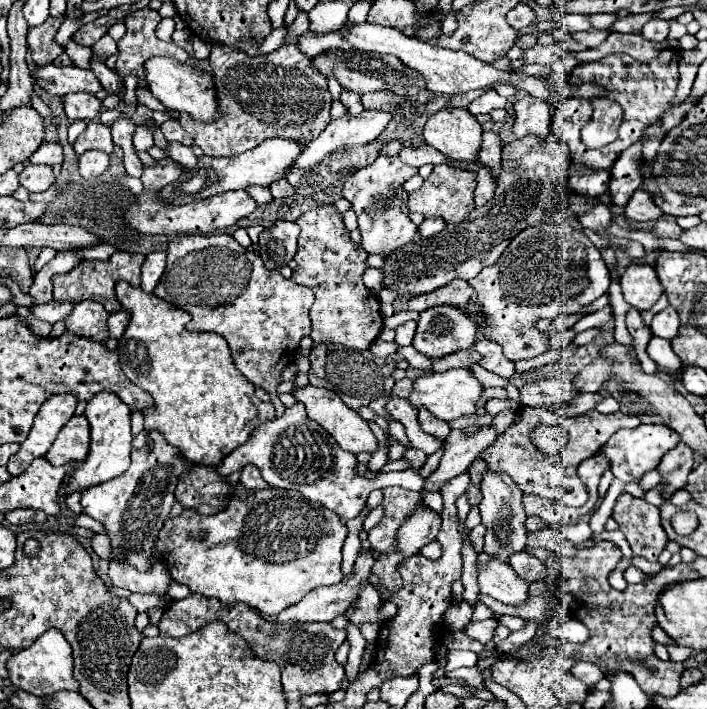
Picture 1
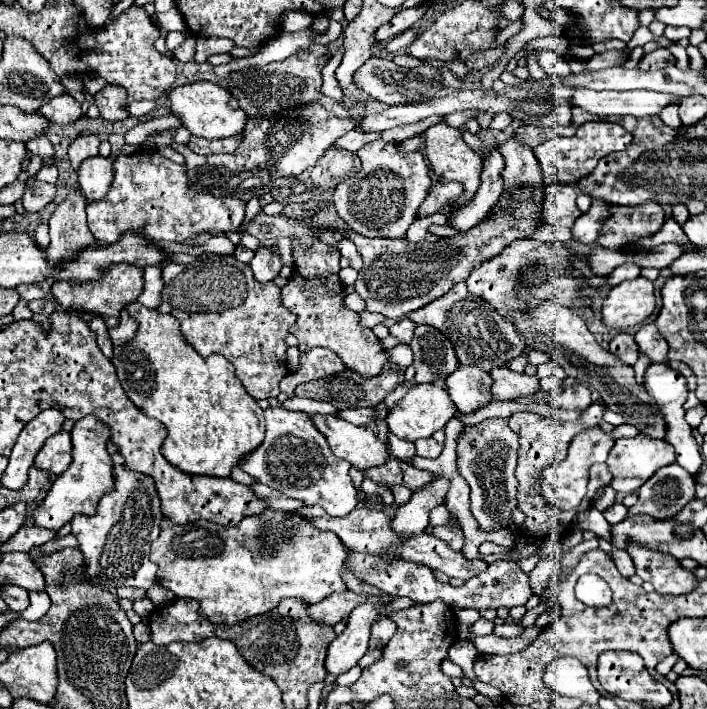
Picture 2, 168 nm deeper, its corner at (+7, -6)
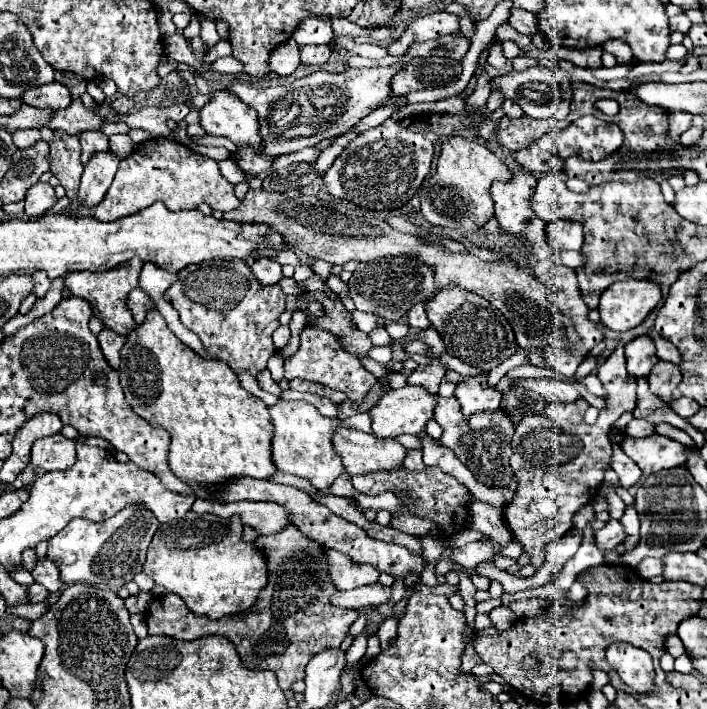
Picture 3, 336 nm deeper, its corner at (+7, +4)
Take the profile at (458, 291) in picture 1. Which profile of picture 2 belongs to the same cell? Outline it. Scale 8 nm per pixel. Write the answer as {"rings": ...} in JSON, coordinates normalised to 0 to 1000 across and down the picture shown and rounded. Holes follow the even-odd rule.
{"rings":[[[648,398],[628,415],[628,420],[617,420],[617,426],[608,426],[597,437],[586,437],[577,443],[577,449],[588,457],[608,457],[620,463],[645,491],[645,502],[653,513],[676,516],[687,525],[693,525],[699,516],[710,516],[721,511],[724,505],[736,502],[736,496],[744,491],[741,474],[730,468],[730,460],[713,449],[679,417],[662,412],[656,398]]]}

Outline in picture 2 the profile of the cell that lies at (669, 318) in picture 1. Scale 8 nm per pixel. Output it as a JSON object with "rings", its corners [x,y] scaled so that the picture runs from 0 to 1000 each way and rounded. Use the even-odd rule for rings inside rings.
{"rings":[[[911,457],[900,465],[897,480],[902,485],[902,491],[908,496],[914,496],[914,502],[922,511],[939,511],[942,499],[945,499],[945,485],[939,482],[939,474],[928,465],[925,457]]]}

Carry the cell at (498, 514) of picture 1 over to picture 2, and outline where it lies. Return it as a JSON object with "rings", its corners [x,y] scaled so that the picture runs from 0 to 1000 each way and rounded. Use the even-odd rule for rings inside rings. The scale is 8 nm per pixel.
{"rings":[[[690,590],[670,599],[663,606],[656,605],[653,615],[648,618],[648,666],[665,685],[665,722],[673,731],[679,748],[685,750],[702,750],[710,745],[719,745],[724,719],[730,717],[730,688],[733,677],[727,671],[730,663],[730,635],[733,635],[733,615],[721,606],[717,590]]]}

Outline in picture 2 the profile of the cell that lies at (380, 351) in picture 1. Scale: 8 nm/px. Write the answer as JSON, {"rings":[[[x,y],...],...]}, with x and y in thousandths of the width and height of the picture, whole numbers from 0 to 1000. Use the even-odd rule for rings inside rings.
{"rings":[[[563,485],[554,494],[549,494],[549,511],[577,519],[583,513],[583,494],[574,485]]]}

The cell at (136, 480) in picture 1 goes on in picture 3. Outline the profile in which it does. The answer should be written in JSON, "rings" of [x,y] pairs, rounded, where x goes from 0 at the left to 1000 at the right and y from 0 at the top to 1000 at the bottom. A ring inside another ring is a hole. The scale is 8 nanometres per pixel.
{"rings":[[[184,711],[150,736],[133,739],[119,731],[105,731],[68,764],[68,787],[82,795],[93,824],[122,821],[147,829],[173,829],[201,807],[207,773],[223,748],[223,733],[201,711]]]}

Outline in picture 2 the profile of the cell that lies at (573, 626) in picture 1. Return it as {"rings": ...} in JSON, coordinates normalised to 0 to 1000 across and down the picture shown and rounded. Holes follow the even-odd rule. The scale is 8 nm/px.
{"rings":[[[710,880],[710,883],[699,886],[699,894],[713,897],[713,900],[733,900],[741,894],[741,886],[733,880]]]}

